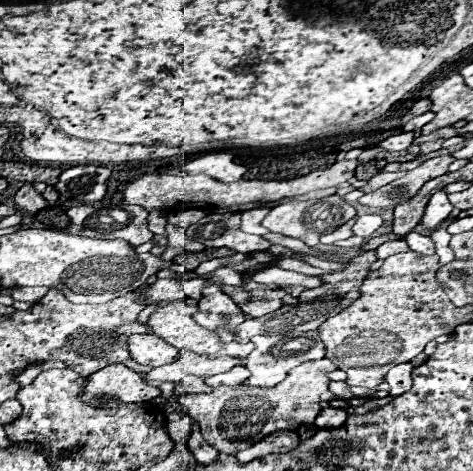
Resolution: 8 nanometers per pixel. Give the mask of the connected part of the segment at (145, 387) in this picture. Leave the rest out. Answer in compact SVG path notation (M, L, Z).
M112 364L88 378L82 400L98 406L98 396L114 396L120 402L148 402L160 396L160 388L146 384L138 372L124 364Z

